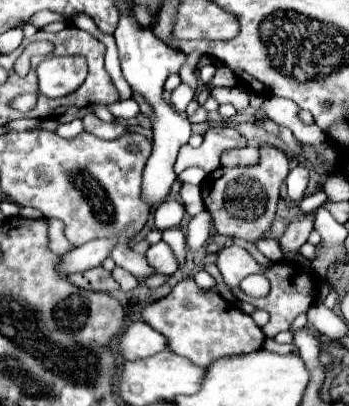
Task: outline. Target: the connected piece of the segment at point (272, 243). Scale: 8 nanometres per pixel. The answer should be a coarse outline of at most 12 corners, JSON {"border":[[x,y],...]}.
{"border":[[267,238],[257,242],[263,252],[271,262],[279,260],[277,240]]}

